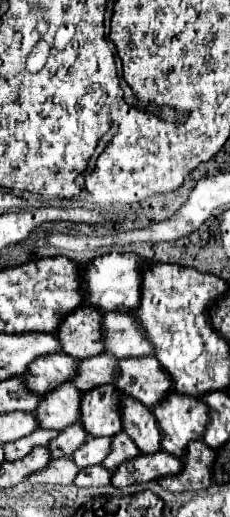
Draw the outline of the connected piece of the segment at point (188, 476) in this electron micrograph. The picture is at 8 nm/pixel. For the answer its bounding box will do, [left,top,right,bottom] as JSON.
[158,440,214,492]

